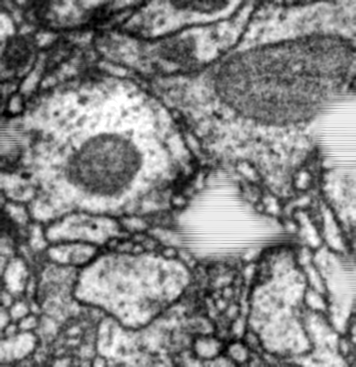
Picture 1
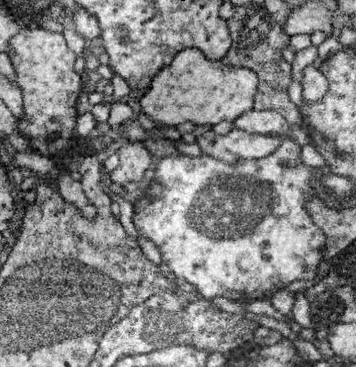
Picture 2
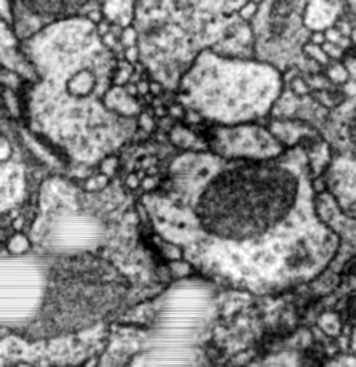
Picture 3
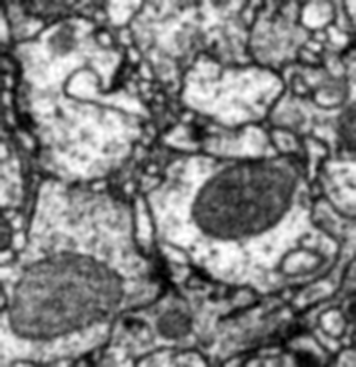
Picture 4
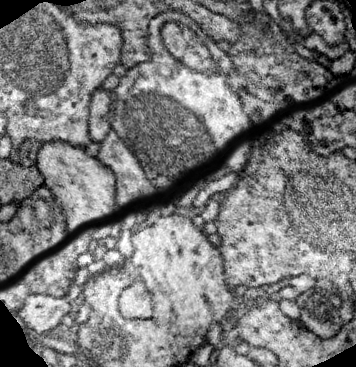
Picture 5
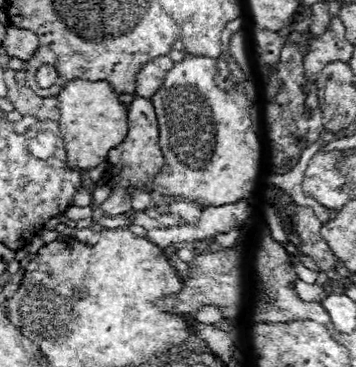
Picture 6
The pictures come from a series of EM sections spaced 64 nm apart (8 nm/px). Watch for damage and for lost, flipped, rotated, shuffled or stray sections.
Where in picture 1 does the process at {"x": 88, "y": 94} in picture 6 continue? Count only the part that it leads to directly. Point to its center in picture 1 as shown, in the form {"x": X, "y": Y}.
{"x": 134, "y": 287}

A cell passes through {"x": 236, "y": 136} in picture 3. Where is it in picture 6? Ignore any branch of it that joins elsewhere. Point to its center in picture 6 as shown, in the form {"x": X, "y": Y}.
{"x": 135, "y": 164}

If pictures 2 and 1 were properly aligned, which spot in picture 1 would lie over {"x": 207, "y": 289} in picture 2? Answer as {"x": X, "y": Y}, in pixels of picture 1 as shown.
{"x": 132, "y": 85}

